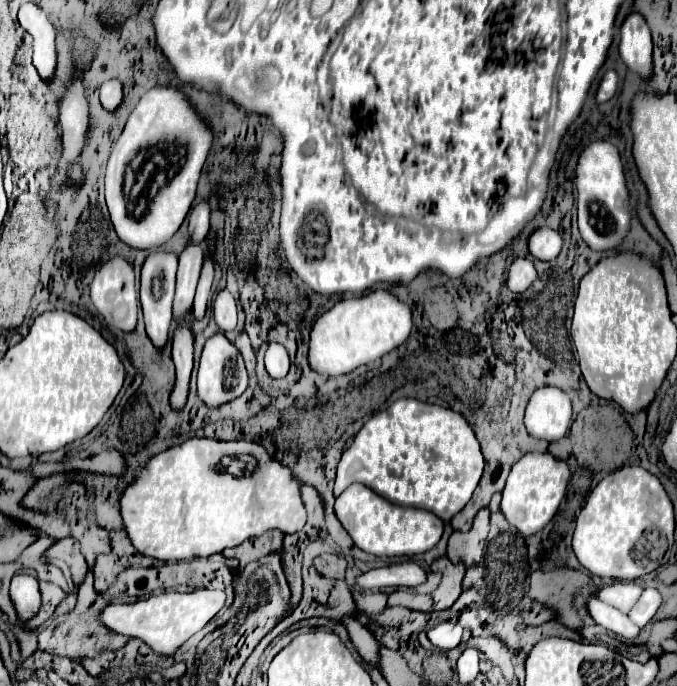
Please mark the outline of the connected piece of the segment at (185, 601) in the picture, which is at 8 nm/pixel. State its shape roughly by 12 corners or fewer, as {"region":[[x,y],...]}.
{"region":[[165,592],[111,604],[101,622],[161,656],[223,608],[225,592]]}

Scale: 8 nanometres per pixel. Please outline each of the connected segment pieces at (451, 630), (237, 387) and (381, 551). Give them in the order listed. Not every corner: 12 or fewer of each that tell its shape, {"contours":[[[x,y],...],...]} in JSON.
{"contours":[[[451,622],[427,630],[439,650],[457,648],[463,628]],[[221,334],[203,348],[197,394],[207,408],[239,398],[247,370]],[[363,484],[335,500],[355,546],[375,556],[431,550],[443,522]]]}

